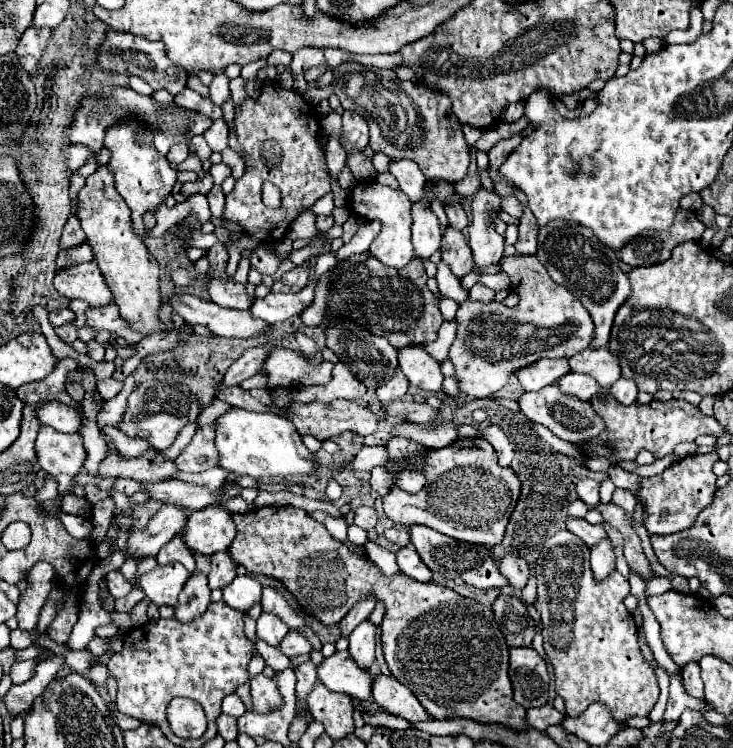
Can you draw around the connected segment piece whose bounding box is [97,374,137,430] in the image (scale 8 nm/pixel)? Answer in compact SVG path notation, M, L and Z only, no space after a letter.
M129 374L123 382L123 390L121 394L117 394L113 400L107 400L103 402L99 414L97 414L97 426L103 430L105 426L117 426L121 420L123 420L123 414L125 414L125 404L127 404L127 398L129 394L133 392L133 386L137 386L135 382L135 376Z

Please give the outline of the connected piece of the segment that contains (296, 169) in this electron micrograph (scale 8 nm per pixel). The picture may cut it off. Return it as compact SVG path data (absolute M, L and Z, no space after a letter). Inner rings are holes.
M277 82L265 84L259 98L247 98L235 114L235 134L245 150L245 174L225 196L223 218L243 226L247 234L255 234L261 242L279 242L289 224L321 196L331 192L325 152L317 136L321 124L315 108L295 90L285 90ZM269 180L281 190L281 206L277 210L261 204L261 184Z

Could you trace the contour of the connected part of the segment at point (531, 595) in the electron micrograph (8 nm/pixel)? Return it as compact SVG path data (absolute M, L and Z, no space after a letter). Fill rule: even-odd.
M531 566L531 576L529 576L529 584L523 588L523 602L525 604L533 604L535 602L535 590L537 590L537 584L535 584L535 574L533 574L533 566Z

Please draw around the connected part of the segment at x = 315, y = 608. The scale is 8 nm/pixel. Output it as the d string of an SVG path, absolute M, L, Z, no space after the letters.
M265 506L253 508L245 514L233 514L237 526L237 536L229 546L229 556L235 564L243 566L249 574L263 574L281 582L293 598L299 602L301 610L317 618L323 626L333 628L351 606L367 596L385 604L385 616L381 622L381 646L385 662L391 674L413 690L415 698L423 704L427 714L437 720L445 718L473 718L479 722L499 722L511 728L525 728L523 706L513 702L513 690L507 676L507 644L493 618L491 608L463 598L451 588L439 584L421 584L405 574L385 576L365 554L353 552L347 544L335 540L327 528L313 520L305 510L295 506Z

